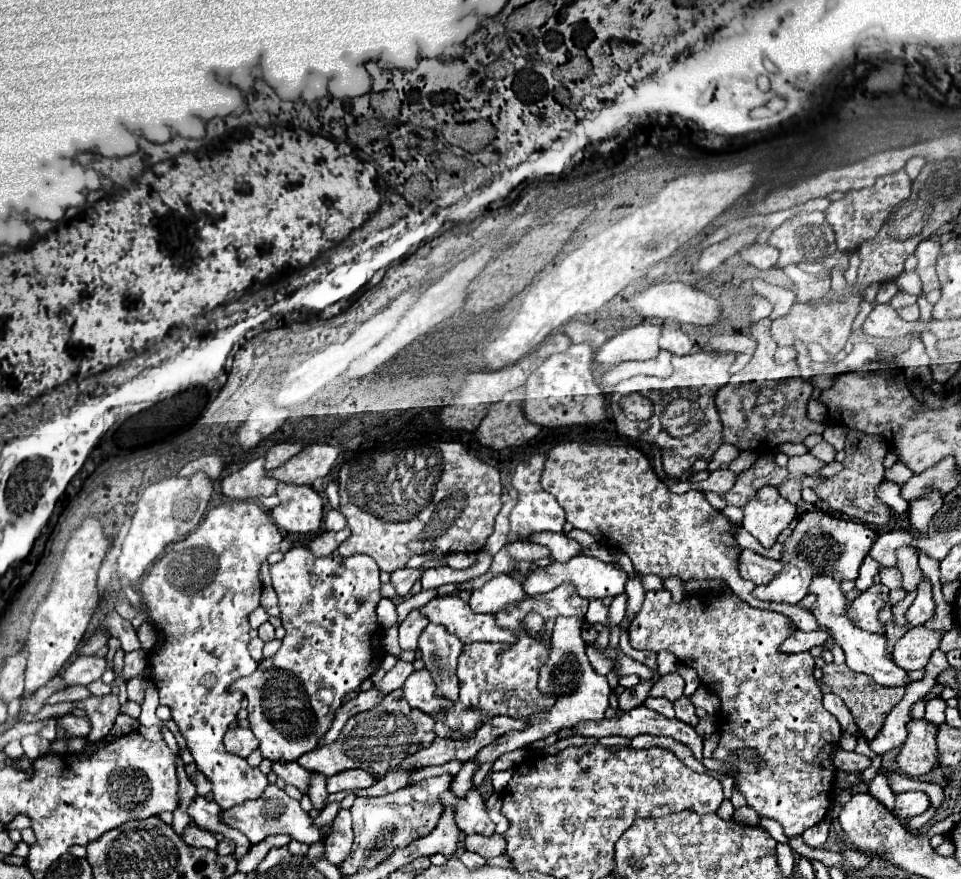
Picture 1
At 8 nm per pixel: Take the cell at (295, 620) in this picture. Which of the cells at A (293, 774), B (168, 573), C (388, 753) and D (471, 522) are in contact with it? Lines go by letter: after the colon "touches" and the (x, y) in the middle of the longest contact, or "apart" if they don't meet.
A: touches (284, 762)
B: touches (242, 677)
C: touches (306, 753)
D: touches (361, 553)

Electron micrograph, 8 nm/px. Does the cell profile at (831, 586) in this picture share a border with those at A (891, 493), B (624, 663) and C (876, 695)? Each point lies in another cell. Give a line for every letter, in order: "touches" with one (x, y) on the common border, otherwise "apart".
A: apart
B: apart
C: touches (872, 678)

